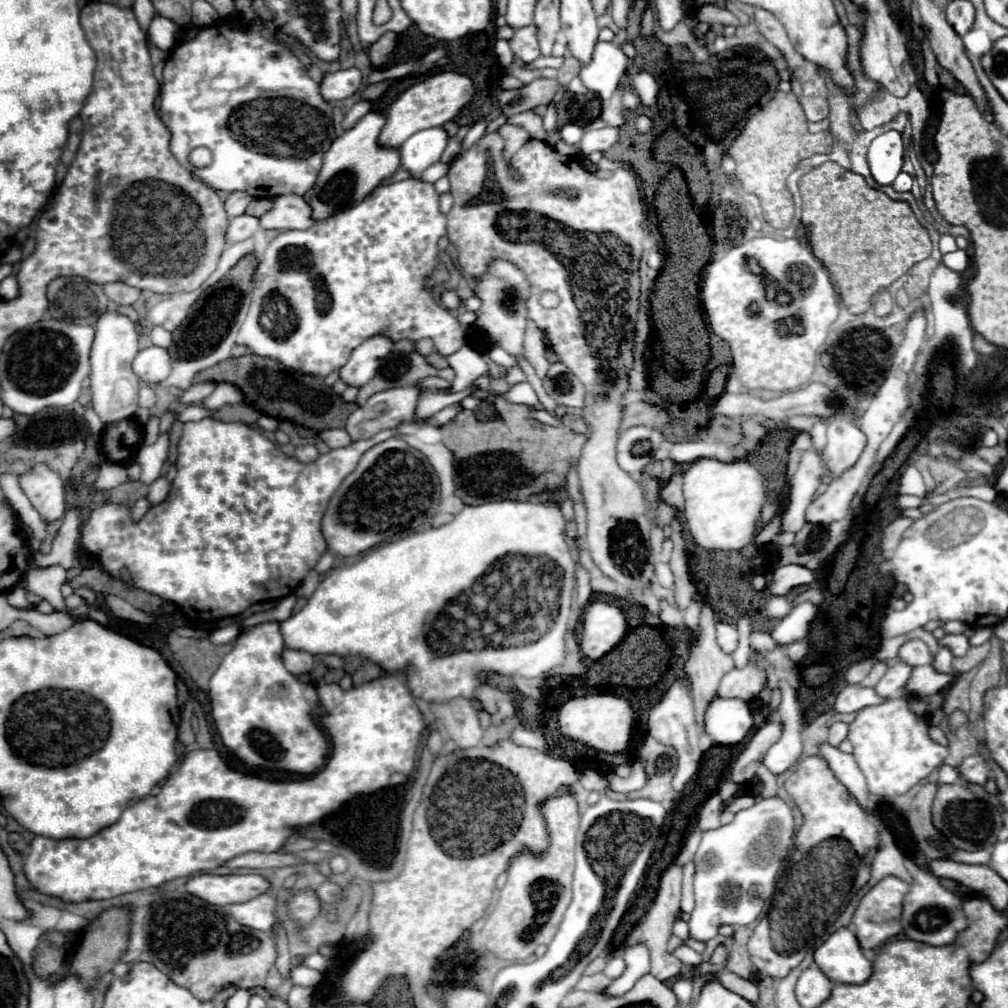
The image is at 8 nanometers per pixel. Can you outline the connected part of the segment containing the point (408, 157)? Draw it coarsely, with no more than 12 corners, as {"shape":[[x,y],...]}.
{"shape":[[442,126],[420,130],[400,146],[412,176],[438,162],[448,146]]}

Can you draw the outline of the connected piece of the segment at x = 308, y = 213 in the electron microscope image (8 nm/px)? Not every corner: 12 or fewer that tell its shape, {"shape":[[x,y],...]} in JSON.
{"shape":[[300,196],[274,198],[264,228],[306,230],[316,224]]}

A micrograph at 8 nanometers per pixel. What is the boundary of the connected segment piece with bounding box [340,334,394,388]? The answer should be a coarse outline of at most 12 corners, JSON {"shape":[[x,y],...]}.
{"shape":[[384,334],[362,342],[342,366],[350,386],[374,378],[380,362],[394,350]]}

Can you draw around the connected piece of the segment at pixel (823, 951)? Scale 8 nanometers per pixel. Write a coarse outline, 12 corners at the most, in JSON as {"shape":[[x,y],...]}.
{"shape":[[850,928],[836,930],[814,952],[834,982],[872,976]]}

